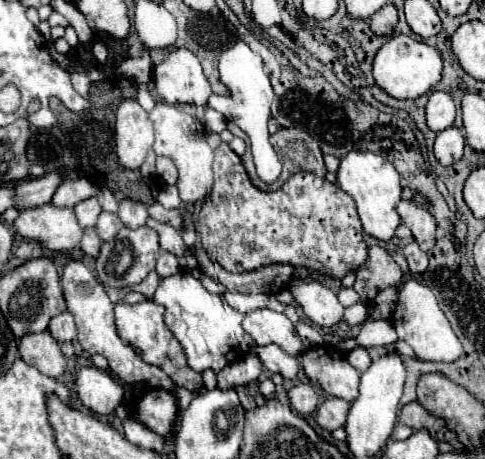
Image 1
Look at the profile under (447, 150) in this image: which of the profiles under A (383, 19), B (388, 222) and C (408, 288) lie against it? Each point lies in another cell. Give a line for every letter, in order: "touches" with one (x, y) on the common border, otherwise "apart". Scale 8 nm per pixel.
A: apart
B: apart
C: apart

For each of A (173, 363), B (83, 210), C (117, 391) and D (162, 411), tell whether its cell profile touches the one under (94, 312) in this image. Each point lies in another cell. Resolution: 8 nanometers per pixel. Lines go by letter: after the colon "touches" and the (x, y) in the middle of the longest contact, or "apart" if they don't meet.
A: touches (139, 349)
B: apart
C: touches (115, 376)
D: touches (161, 388)

